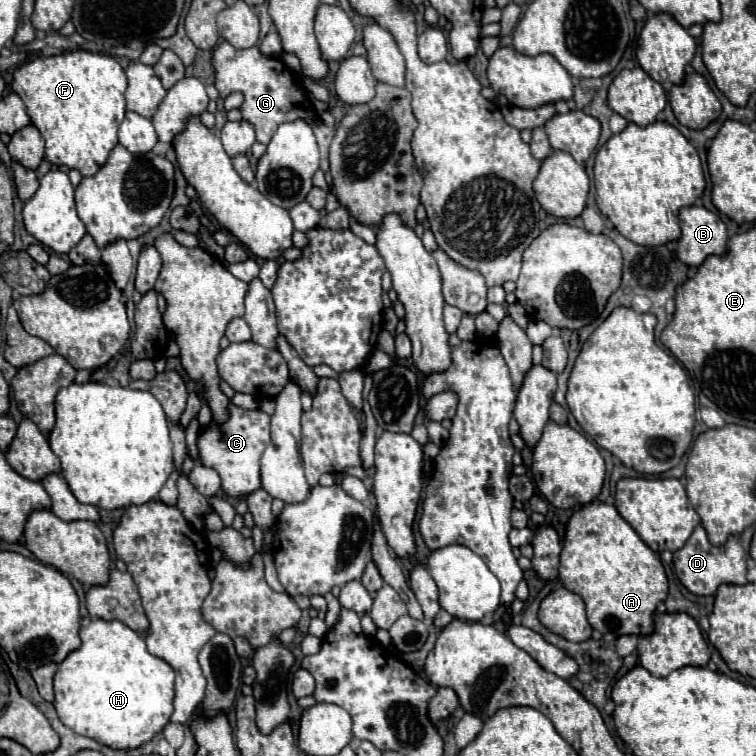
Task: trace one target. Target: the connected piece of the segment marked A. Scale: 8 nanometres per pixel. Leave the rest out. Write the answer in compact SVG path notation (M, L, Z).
M587 503L577 509L565 531L565 543L561 551L559 579L567 589L581 595L587 607L587 619L593 629L605 633L621 635L649 635L653 631L653 613L659 601L667 597L667 575L655 551L637 535L637 531L617 513L615 505L609 503Z

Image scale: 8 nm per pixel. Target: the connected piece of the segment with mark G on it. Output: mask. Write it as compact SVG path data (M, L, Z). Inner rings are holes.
M227 41L219 43L213 49L213 67L215 67L215 87L219 91L221 97L227 97L229 93L243 93L245 101L241 105L241 113L245 121L251 121L255 125L255 133L257 133L257 141L261 143L269 143L275 129L283 123L283 121L295 121L295 119L305 119L307 123L315 125L317 117L311 109L309 101L301 101L301 103L289 103L291 97L291 85L297 85L297 79L283 63L281 59L273 59L273 57L265 57L259 47L249 47L249 49L235 49L231 47ZM283 79L293 79L291 83L283 85Z

